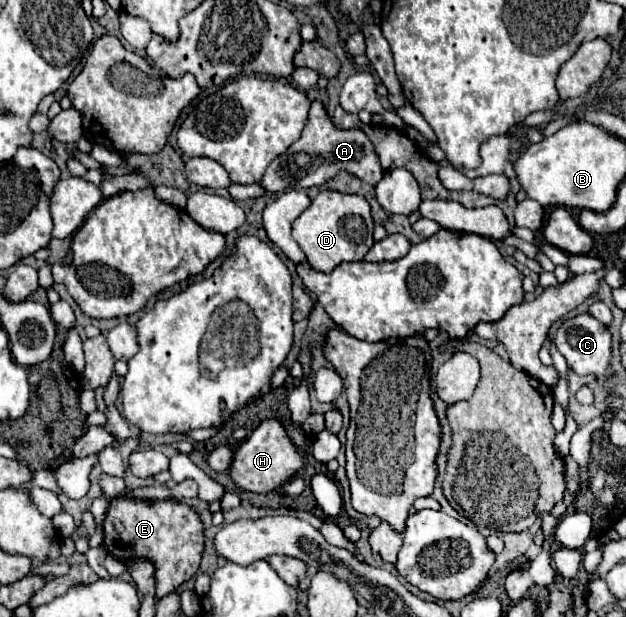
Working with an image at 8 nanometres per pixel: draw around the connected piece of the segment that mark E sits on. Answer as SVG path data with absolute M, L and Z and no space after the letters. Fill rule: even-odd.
M113 498L109 502L109 508L107 508L105 520L103 520L103 548L107 550L107 554L115 556L117 560L145 558L145 560L153 562L157 598L163 598L163 596L171 594L177 586L187 582L191 576L195 576L195 572L201 564L201 554L205 550L203 520L191 506L177 502L177 500L145 502L141 498Z

